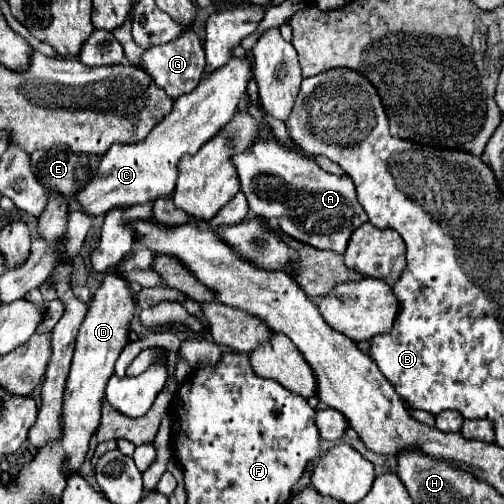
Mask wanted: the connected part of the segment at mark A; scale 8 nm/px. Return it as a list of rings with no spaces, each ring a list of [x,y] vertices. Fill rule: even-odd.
[[[273,136],[259,138],[247,154],[233,156],[239,172],[241,192],[247,196],[249,214],[275,218],[287,236],[343,254],[351,234],[367,222],[367,212],[357,200],[355,184],[349,176],[335,176],[321,170],[313,160],[287,150]]]

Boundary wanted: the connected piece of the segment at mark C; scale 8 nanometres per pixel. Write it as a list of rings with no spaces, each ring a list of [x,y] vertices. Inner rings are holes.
[[[249,58],[245,60],[229,60],[219,72],[211,76],[203,76],[195,92],[181,96],[173,104],[173,112],[163,118],[151,134],[139,144],[113,144],[109,152],[101,158],[99,170],[93,176],[91,184],[79,192],[77,202],[83,212],[91,216],[107,214],[111,208],[127,208],[133,204],[143,204],[155,198],[169,196],[175,188],[177,180],[177,164],[183,154],[195,154],[209,138],[217,134],[223,124],[231,120],[237,110],[239,98],[247,90],[251,74]]]

